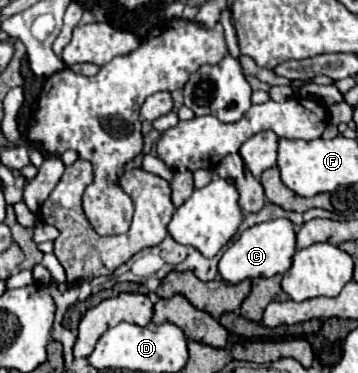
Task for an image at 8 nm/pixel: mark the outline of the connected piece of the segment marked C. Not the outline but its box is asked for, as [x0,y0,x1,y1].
[218,219,296,285]

